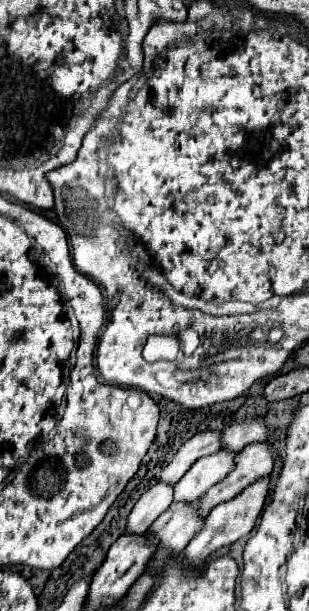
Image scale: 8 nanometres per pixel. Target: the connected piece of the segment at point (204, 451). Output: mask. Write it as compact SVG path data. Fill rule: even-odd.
M204 431L204 433L196 433L192 439L188 439L178 453L174 455L174 459L162 469L158 481L160 483L168 483L168 485L176 485L182 475L200 459L206 455L212 455L214 451L218 451L218 431Z

